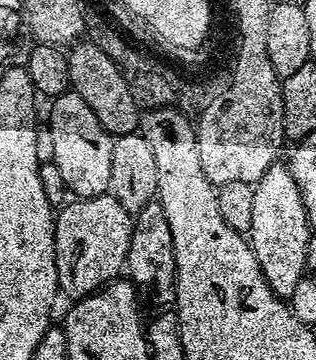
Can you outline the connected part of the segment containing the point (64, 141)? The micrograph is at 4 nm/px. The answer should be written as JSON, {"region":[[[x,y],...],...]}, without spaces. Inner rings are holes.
{"region":[[[72,92],[52,99],[47,125],[55,143],[53,163],[59,168],[65,181],[65,189],[77,198],[94,198],[109,190],[111,180],[111,152],[114,135],[107,133],[103,124],[87,108],[87,100]]]}

